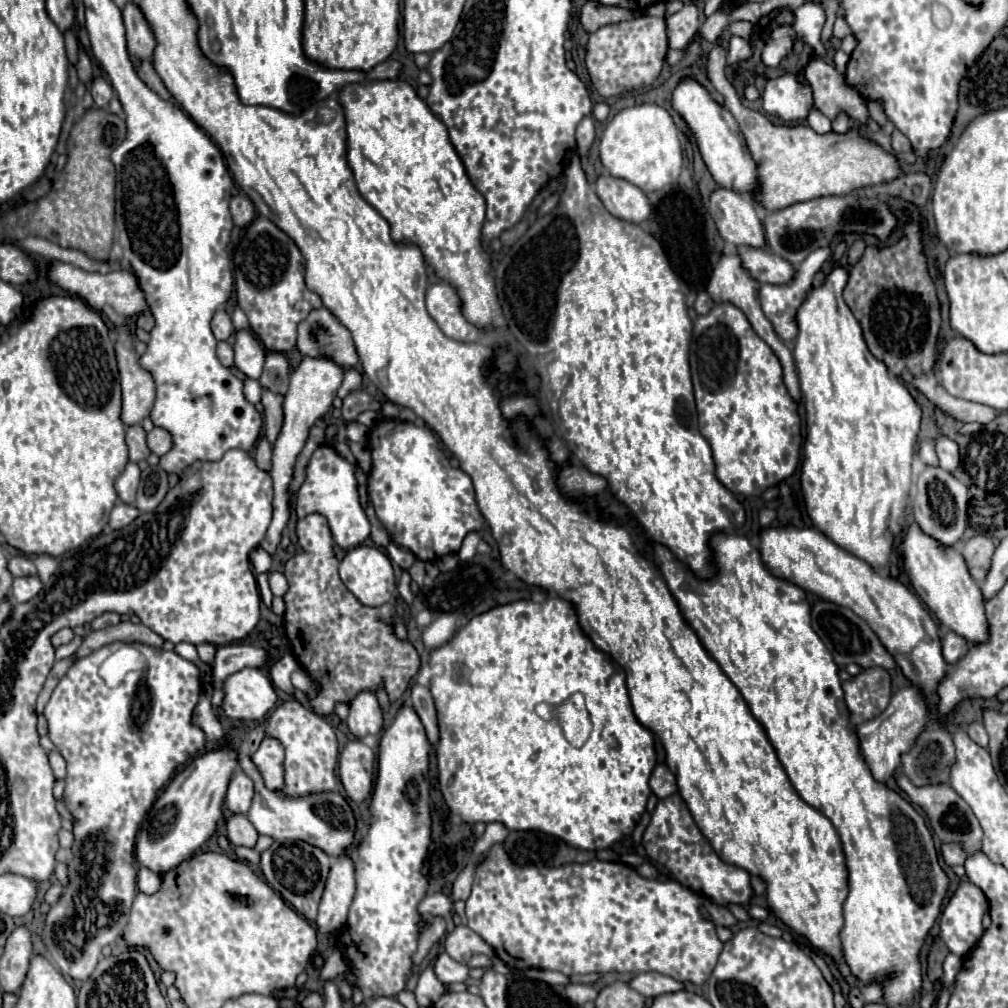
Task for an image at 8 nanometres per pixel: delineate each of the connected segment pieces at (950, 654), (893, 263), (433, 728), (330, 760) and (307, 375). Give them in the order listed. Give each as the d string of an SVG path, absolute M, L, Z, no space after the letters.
M954 632L942 634L940 640L942 640L942 656L946 664L956 664L968 652L968 640Z
M910 218L902 236L892 246L866 246L862 258L850 268L850 280L844 292L846 304L862 324L864 340L870 352L882 360L888 370L906 384L916 386L926 398L948 416L962 422L988 424L996 410L950 396L934 376L936 344L940 330L940 302L928 272L928 260L922 244L922 224Z
M414 684L412 690L410 690L410 706L416 710L418 718L422 720L424 728L426 728L426 734L428 734L428 740L432 744L438 742L438 722L436 722L436 708L434 708L434 700L432 700L432 694L426 686L420 686L420 684Z
M290 700L288 704L278 706L268 722L266 736L276 738L284 746L284 786L276 790L288 798L302 798L320 792L336 790L336 760L338 760L338 742L332 726L314 710L304 708L298 700Z
M304 358L300 362L300 366L290 374L288 392L284 394L284 424L282 424L282 430L274 442L274 448L272 448L270 476L274 480L274 518L272 518L272 524L266 532L264 542L260 544L270 556L274 556L274 552L278 550L282 534L290 522L292 510L290 510L288 490L290 490L290 484L294 478L296 458L298 458L300 450L304 448L314 422L318 418L322 418L332 408L332 400L342 384L342 378L344 378L342 368L336 366L332 360L314 360L314 358Z

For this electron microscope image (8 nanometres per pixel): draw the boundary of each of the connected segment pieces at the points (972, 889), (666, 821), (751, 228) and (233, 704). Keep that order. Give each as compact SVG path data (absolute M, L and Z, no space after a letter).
M962 882L956 890L956 894L950 898L946 910L942 912L942 918L940 918L940 930L942 930L942 940L944 944L948 946L948 950L952 954L958 954L958 956L966 956L980 940L980 936L984 934L984 928L982 928L982 916L986 912L986 896L984 892L974 886L972 882Z
M672 794L668 798L658 800L652 820L642 836L642 846L644 846L646 854L650 856L650 860L654 860L676 882L690 888L692 892L702 894L720 906L750 904L750 898L754 894L754 890L750 886L750 874L744 868L726 864L718 858L718 854L712 850L710 842L704 838L704 834L694 824L692 814L680 794Z
M718 186L710 194L710 214L724 242L754 248L766 244L762 222L758 220L754 202L748 194Z
M244 668L224 682L222 712L230 718L264 720L276 702L274 684L262 670Z

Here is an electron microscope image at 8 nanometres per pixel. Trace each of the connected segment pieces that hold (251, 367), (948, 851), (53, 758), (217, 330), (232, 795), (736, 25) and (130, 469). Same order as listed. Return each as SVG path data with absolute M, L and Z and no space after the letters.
M238 330L236 332L234 354L236 354L236 358L234 358L236 366L248 378L260 378L266 350L264 350L264 346L258 342L258 338L250 330Z
M944 844L942 846L942 856L944 856L946 864L950 864L950 866L962 864L968 858L968 854L964 854L962 846L952 846L952 844Z
M52 750L48 756L50 756L50 766L54 770L56 780L64 780L66 778L66 762L64 762L64 758L56 750Z
M224 308L216 310L216 314L214 314L214 320L212 320L212 332L214 332L216 340L228 340L228 336L234 334L232 320L230 320L230 316L226 314Z
M236 772L230 778L228 792L226 792L226 806L234 814L246 814L254 798L254 782L244 774Z
M732 22L730 32L736 34L736 36L742 36L744 40L748 40L750 34L752 34L752 24L750 22Z
M128 462L126 468L124 468L124 472L116 480L116 492L118 492L118 496L120 496L122 502L134 504L138 482L140 482L140 468L138 468L136 462Z

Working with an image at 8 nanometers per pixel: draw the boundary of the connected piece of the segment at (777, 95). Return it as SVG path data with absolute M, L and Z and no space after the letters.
M796 74L768 80L762 92L764 110L778 114L786 122L802 122L812 108L812 88L802 84Z

